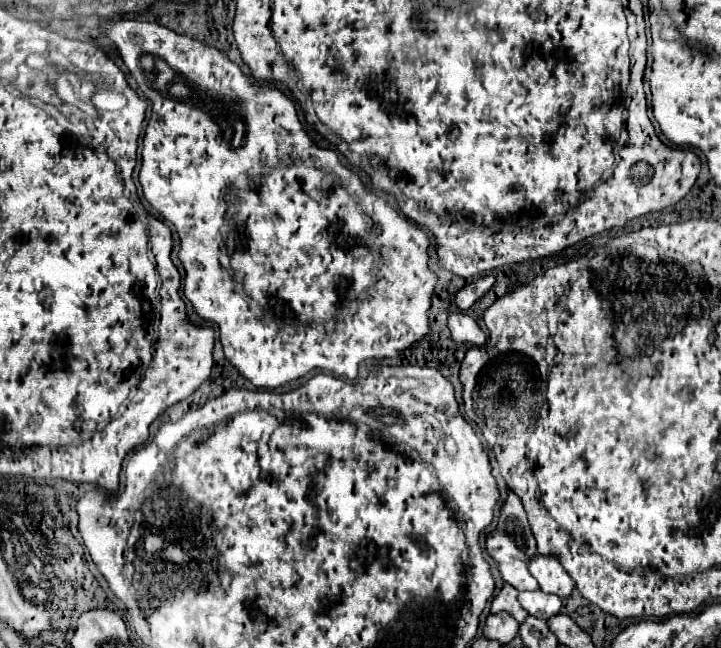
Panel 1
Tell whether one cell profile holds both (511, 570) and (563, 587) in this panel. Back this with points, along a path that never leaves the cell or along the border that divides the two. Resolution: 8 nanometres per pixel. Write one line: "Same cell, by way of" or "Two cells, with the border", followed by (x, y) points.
Two cells, with the border (527, 562), (530, 573), (534, 576), (534, 579), (536, 579), (536, 581), (538, 581), (539, 583), (539, 590)

